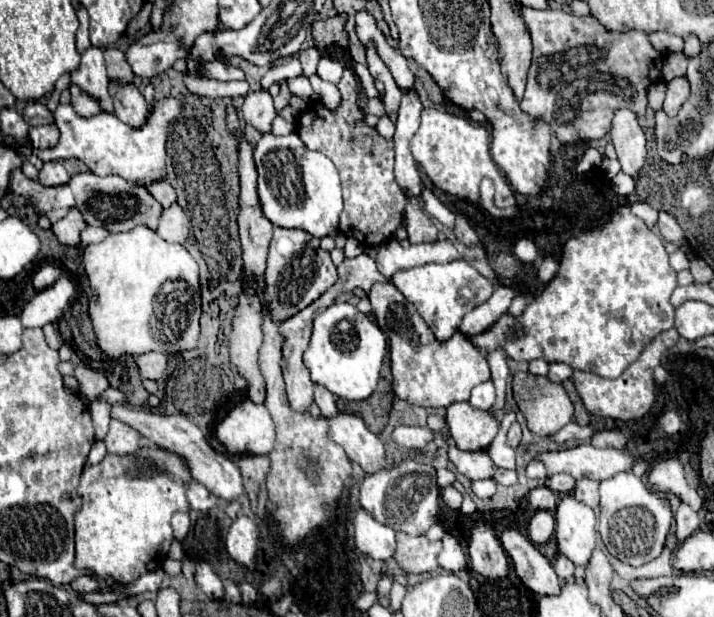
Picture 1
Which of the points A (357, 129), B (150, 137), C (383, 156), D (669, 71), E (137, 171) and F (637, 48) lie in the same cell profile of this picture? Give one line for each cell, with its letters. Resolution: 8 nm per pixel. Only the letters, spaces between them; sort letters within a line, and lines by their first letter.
A C
B E
D
F

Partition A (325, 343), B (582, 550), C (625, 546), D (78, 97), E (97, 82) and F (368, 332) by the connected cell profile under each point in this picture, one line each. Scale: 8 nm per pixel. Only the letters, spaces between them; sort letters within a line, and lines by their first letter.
A F
B
C
D
E

